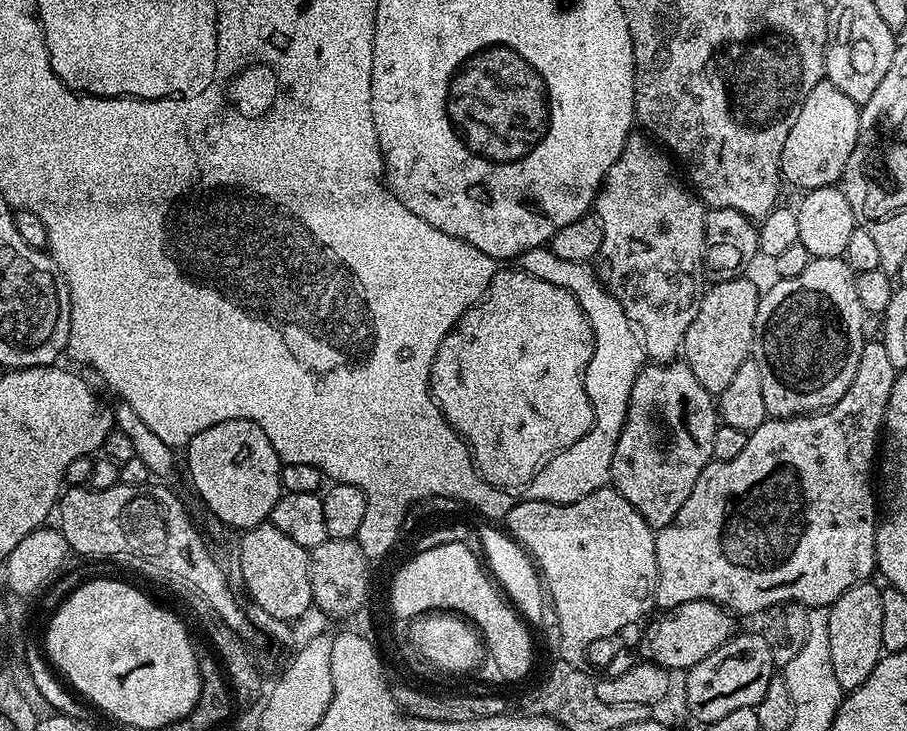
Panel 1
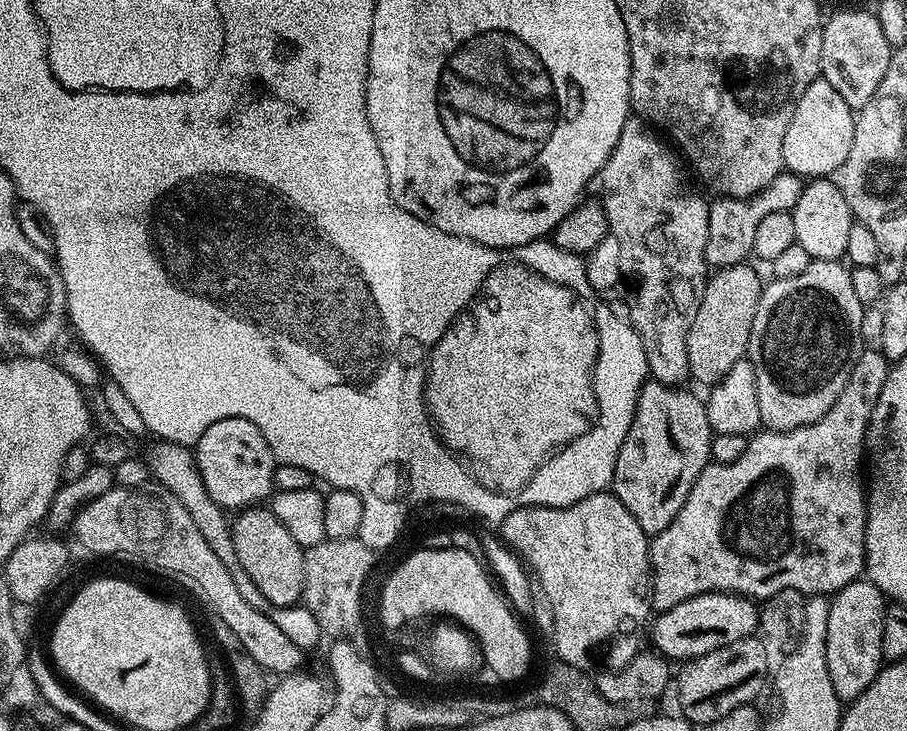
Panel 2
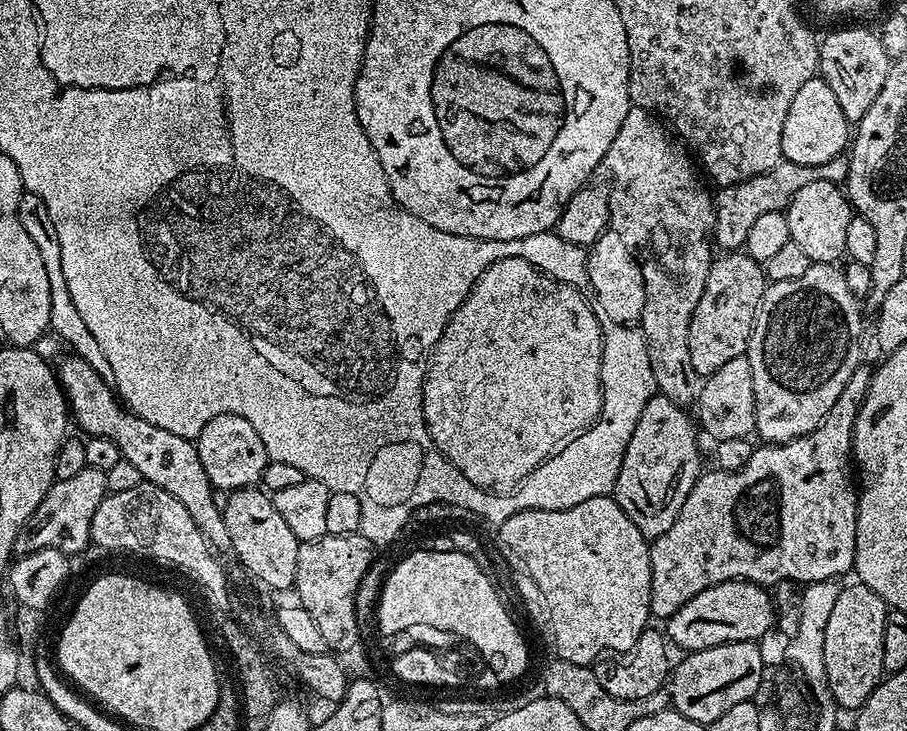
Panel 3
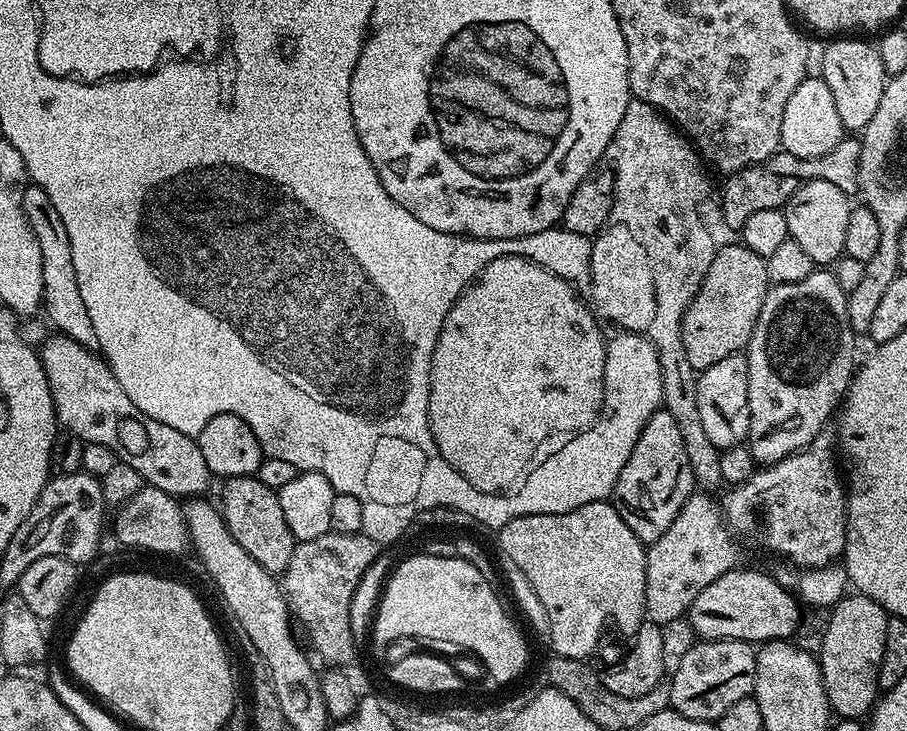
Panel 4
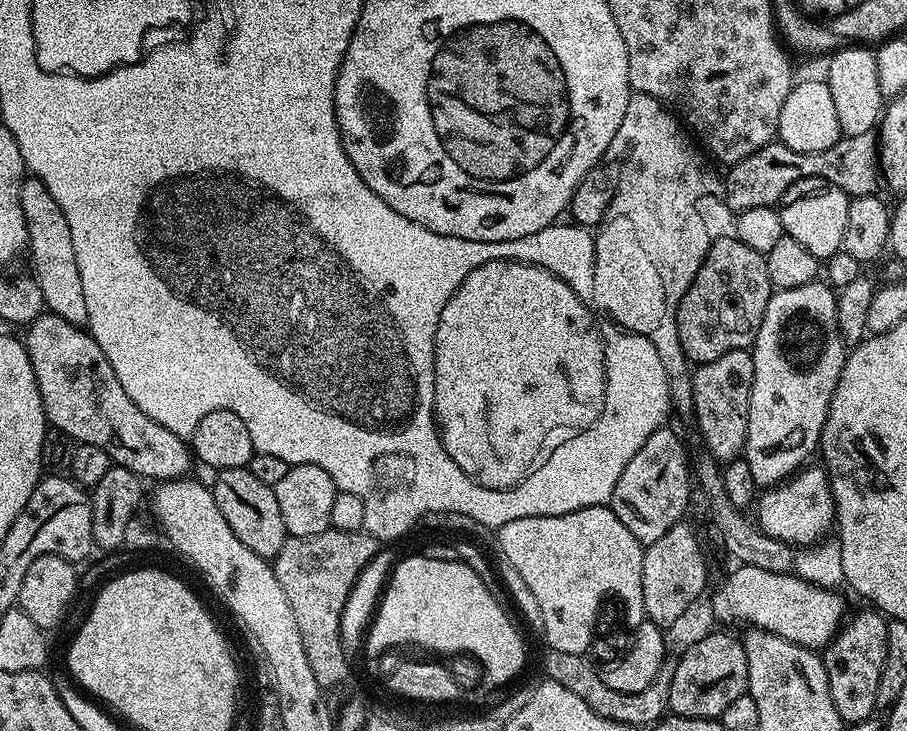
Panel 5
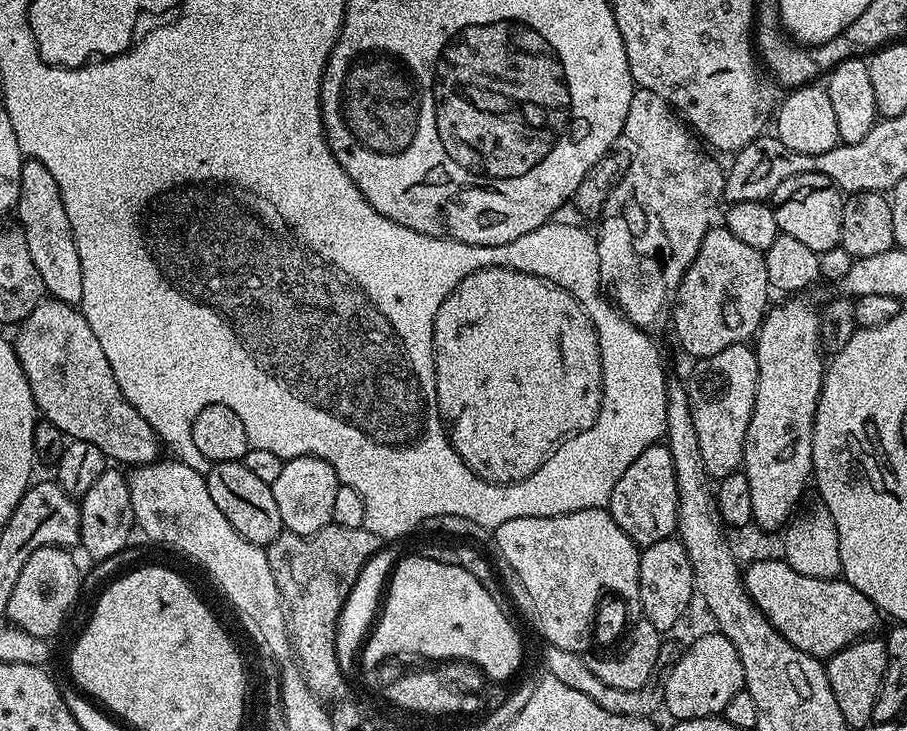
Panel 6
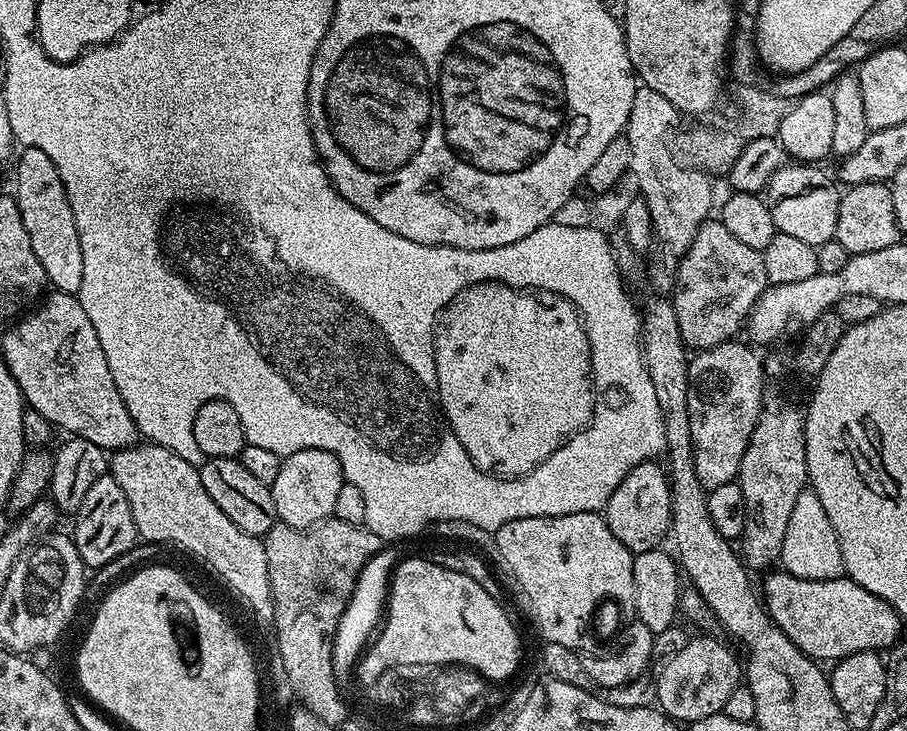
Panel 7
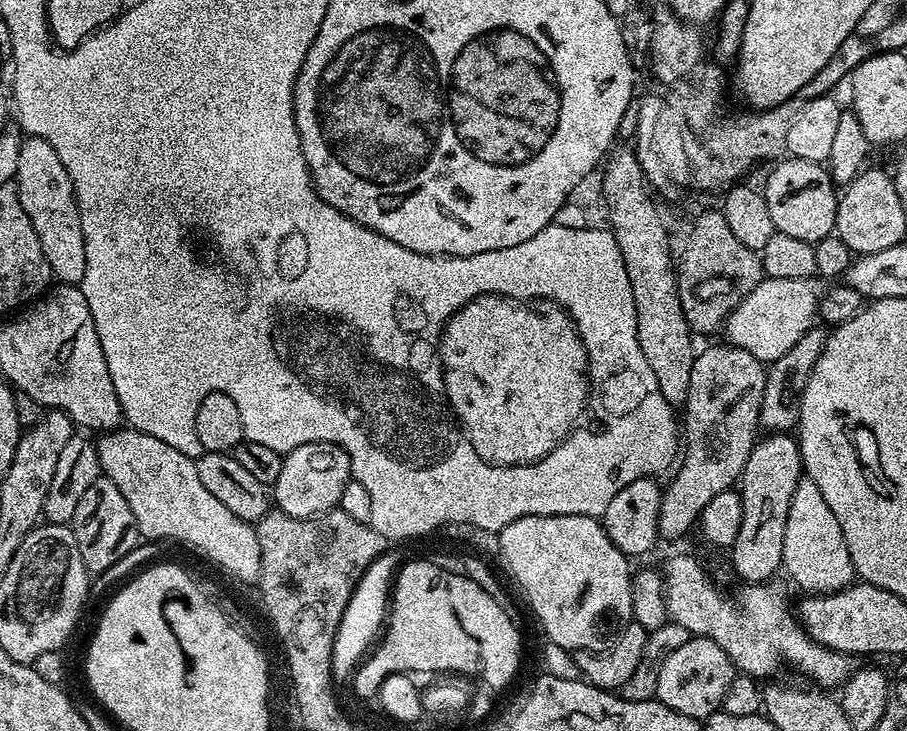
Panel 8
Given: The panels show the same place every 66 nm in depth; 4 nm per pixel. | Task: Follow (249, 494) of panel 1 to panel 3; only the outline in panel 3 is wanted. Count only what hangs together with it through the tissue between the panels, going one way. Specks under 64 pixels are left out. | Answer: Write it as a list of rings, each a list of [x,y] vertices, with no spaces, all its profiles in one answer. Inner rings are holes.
[[[218,414],[202,426],[202,434],[194,441],[198,450],[198,458],[202,458],[202,466],[206,470],[206,478],[210,478],[213,489],[227,494],[239,488],[251,488],[261,483],[264,467],[269,458],[266,446],[262,446],[262,438],[246,418],[238,414]]]

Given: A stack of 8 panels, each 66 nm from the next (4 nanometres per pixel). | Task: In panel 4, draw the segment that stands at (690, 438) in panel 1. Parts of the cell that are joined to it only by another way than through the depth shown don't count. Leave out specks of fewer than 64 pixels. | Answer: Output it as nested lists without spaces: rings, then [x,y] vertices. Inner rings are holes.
[[[661,410],[653,414],[650,422],[646,422],[638,442],[634,442],[634,450],[626,466],[622,466],[622,474],[618,474],[611,499],[626,526],[630,526],[630,530],[634,530],[634,534],[647,546],[670,530],[670,522],[678,518],[682,506],[696,487],[682,430],[678,430],[678,422],[674,422],[669,412]]]

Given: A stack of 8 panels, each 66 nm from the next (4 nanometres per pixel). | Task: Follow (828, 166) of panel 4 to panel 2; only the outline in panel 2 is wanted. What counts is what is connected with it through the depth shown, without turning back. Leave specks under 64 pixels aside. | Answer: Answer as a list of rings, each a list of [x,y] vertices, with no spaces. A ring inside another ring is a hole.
[[[787,170],[780,172],[770,186],[761,192],[755,192],[747,200],[739,200],[733,196],[717,195],[708,205],[708,229],[706,230],[706,262],[709,269],[729,268],[735,264],[743,264],[752,256],[754,246],[754,230],[758,230],[758,222],[766,218],[766,214],[775,212],[791,212],[802,194],[805,181]]]

